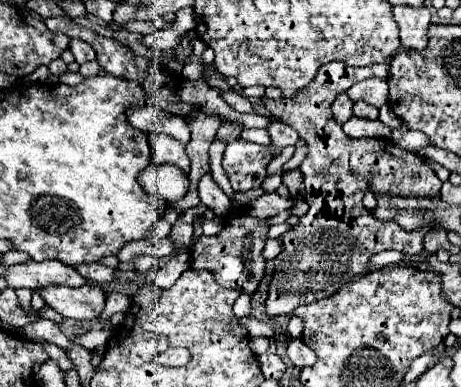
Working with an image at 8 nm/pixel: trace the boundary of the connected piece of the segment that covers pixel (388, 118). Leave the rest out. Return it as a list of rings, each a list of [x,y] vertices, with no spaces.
[[[383,105],[381,109],[381,115],[379,115],[379,121],[383,121],[385,125],[389,125],[391,129],[401,129],[403,127],[403,121],[391,111],[391,107],[389,105]]]

